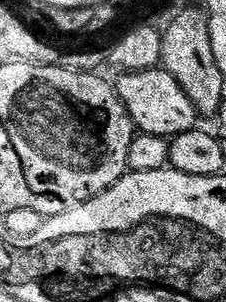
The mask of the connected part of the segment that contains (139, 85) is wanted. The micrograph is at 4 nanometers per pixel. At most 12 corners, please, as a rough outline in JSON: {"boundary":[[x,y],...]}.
{"boundary":[[167,70],[122,73],[116,93],[140,134],[168,140],[201,115]]}

